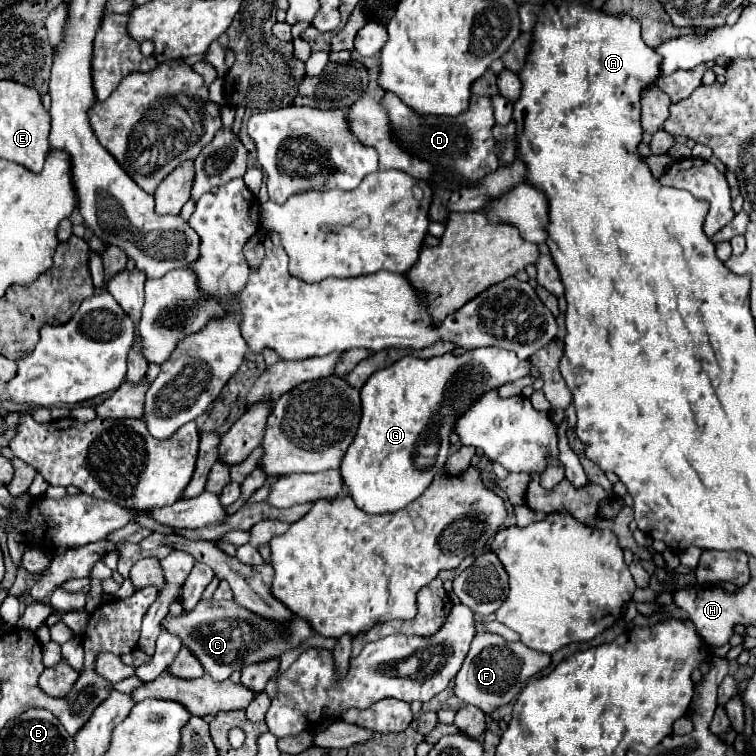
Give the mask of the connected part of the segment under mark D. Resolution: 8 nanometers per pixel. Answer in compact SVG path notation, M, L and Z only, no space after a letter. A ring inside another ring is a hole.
M385 95L381 103L387 107L395 141L407 149L407 153L427 159L431 163L443 163L461 177L469 181L479 181L491 171L499 169L499 157L495 139L491 135L491 129L495 125L493 119L493 103L489 97L471 97L471 105L467 111L463 111L457 117L431 117L431 115L415 115L397 95Z

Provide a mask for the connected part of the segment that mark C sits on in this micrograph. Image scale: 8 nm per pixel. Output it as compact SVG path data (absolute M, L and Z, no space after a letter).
M201 599L191 611L183 611L181 615L167 613L167 617L161 621L161 629L167 629L171 635L179 637L183 647L187 647L199 659L205 673L209 673L215 681L225 681L235 669L241 669L243 663L257 663L259 659L271 659L289 649L295 649L303 639L313 635L311 627L307 627L307 623L303 623L303 619L293 617L291 623L287 623L287 627L279 627L277 623L267 623L267 621L259 619L257 615L251 615L251 611L247 611L245 607L239 607L235 601L209 603L209 599Z

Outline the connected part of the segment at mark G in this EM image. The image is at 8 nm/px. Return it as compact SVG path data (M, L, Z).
M483 347L461 357L451 353L431 359L407 355L371 375L361 391L363 403L357 435L339 467L343 485L355 505L369 515L383 515L415 501L447 461L451 423L479 393L525 377L529 365L529 361L517 359L513 351Z

